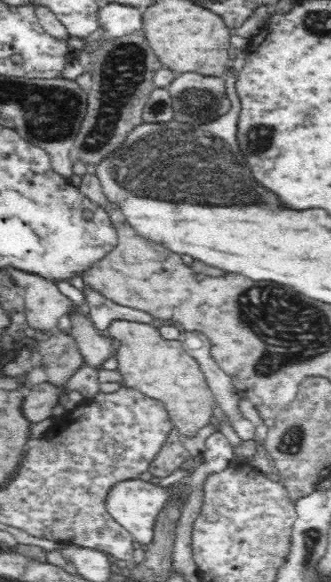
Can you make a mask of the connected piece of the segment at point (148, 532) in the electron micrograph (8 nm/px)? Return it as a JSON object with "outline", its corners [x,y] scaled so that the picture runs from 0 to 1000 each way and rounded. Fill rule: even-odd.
{"outline":[[[420,821],[369,826],[335,837],[332,849],[320,859],[320,875],[341,892],[375,904],[396,918],[402,928],[426,936],[450,936],[465,923],[468,900],[477,899],[477,887],[505,873],[529,868],[541,876],[571,863],[571,852],[583,849],[586,837],[565,825],[523,828],[511,833],[459,832]]]}

